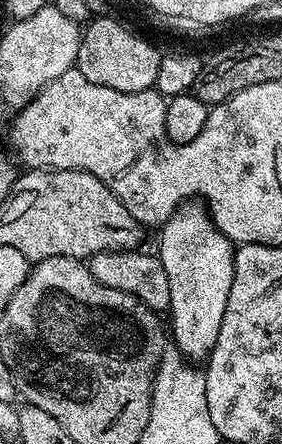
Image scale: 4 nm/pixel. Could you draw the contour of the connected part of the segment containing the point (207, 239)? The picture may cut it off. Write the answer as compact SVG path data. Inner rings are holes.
M190 201L178 207L167 223L160 228L162 236L158 239L156 254L164 265L164 273L168 273L168 289L170 290L170 305L168 329L172 334L172 343L177 354L187 361L205 361L209 359L216 345L216 337L220 337L220 321L224 321L224 309L228 305L228 293L232 293L232 273L234 272L235 244L230 242L224 233L214 228L210 213L198 201Z

